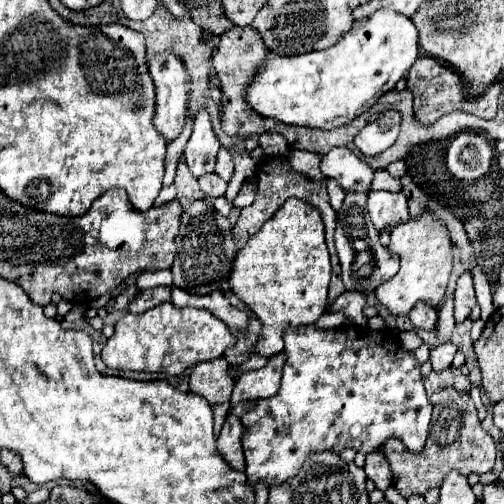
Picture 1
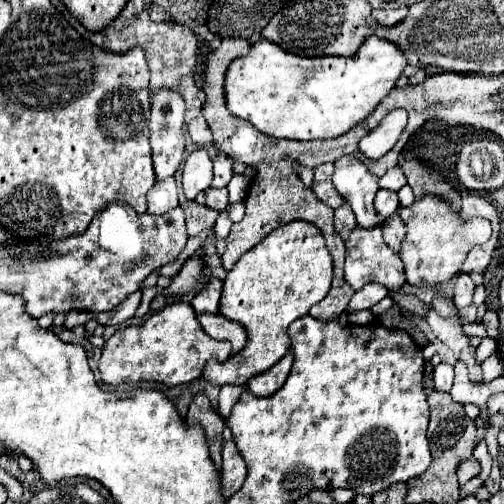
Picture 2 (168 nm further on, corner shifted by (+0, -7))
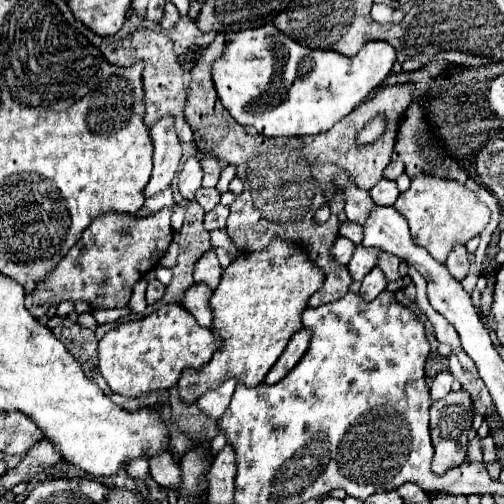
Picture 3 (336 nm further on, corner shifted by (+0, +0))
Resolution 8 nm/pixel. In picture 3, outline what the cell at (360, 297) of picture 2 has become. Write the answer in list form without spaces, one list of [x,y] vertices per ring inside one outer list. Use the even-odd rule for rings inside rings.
[[[372,268],[372,272],[362,280],[360,294],[370,302],[386,288],[386,284],[388,284],[388,280],[386,280],[384,272],[380,272],[380,268]]]

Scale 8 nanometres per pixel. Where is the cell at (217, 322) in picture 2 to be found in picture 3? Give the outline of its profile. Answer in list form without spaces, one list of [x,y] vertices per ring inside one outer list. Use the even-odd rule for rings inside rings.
[[[194,284],[184,294],[184,300],[180,300],[180,304],[196,318],[196,322],[206,328],[212,328],[212,312],[208,304],[210,296],[212,296],[212,290],[206,284]]]

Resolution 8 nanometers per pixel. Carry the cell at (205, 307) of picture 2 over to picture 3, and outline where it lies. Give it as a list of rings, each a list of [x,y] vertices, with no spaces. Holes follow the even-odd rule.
[[[210,248],[198,262],[196,262],[196,268],[194,268],[194,282],[204,282],[208,284],[212,290],[218,286],[220,282],[220,276],[222,276],[222,268],[220,268],[220,262],[216,258],[216,252]]]

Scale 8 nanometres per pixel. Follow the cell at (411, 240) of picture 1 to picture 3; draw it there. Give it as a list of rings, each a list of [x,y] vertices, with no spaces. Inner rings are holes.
[[[428,174],[414,176],[410,188],[398,196],[394,208],[408,220],[414,242],[426,248],[430,256],[438,262],[446,260],[454,244],[466,244],[472,236],[480,234],[490,222],[488,206],[482,204],[476,194],[470,192],[464,184]]]

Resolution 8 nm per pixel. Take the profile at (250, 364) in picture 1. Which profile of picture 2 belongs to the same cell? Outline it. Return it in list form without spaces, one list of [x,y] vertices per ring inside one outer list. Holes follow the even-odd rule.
[[[224,385],[220,391],[220,403],[218,403],[218,411],[224,419],[228,419],[232,407],[240,401],[240,395],[246,391],[246,387],[240,385]]]

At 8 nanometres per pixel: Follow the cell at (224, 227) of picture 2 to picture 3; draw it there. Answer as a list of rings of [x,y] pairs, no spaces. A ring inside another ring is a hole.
[[[216,230],[210,234],[210,238],[212,238],[214,248],[224,248],[228,254],[234,252],[234,244],[230,242],[230,236],[226,234],[226,230]]]

